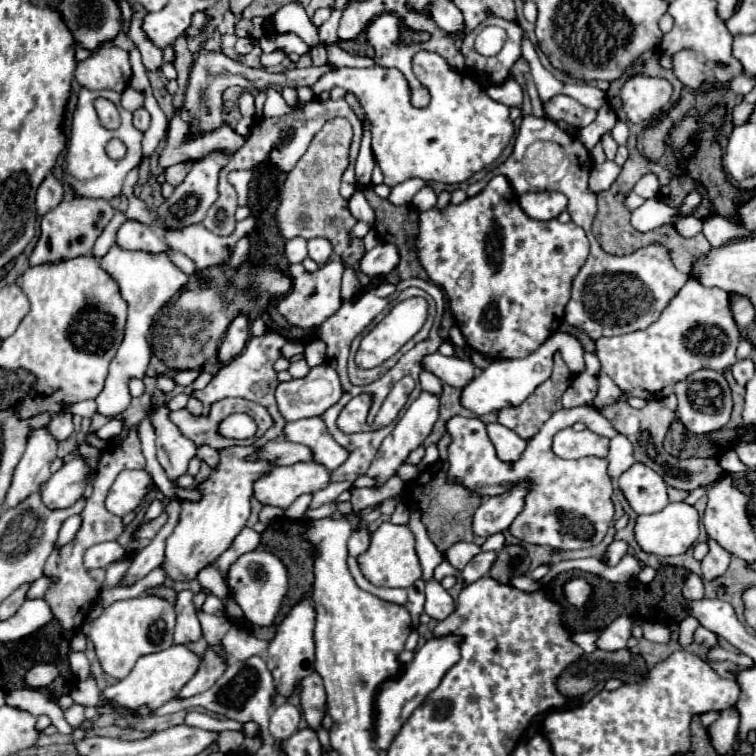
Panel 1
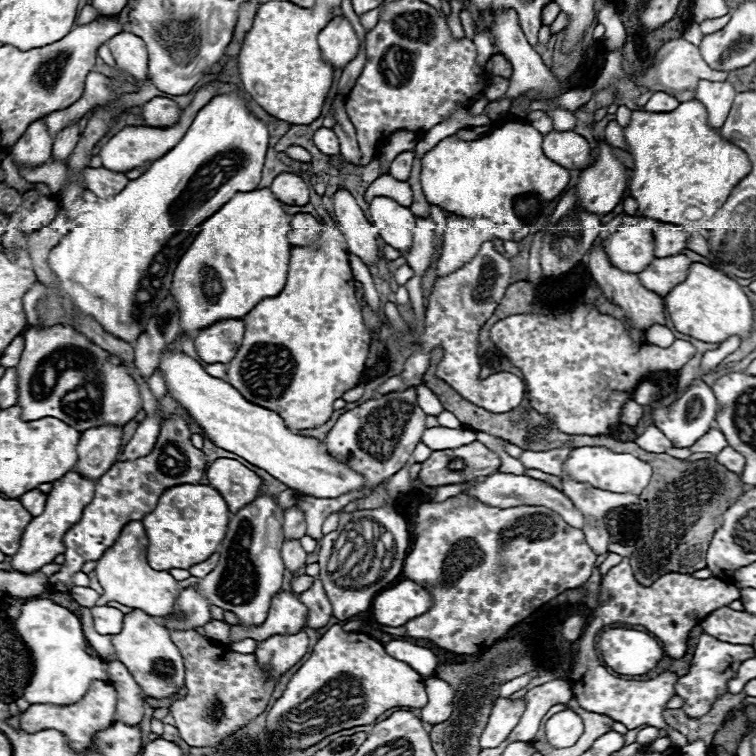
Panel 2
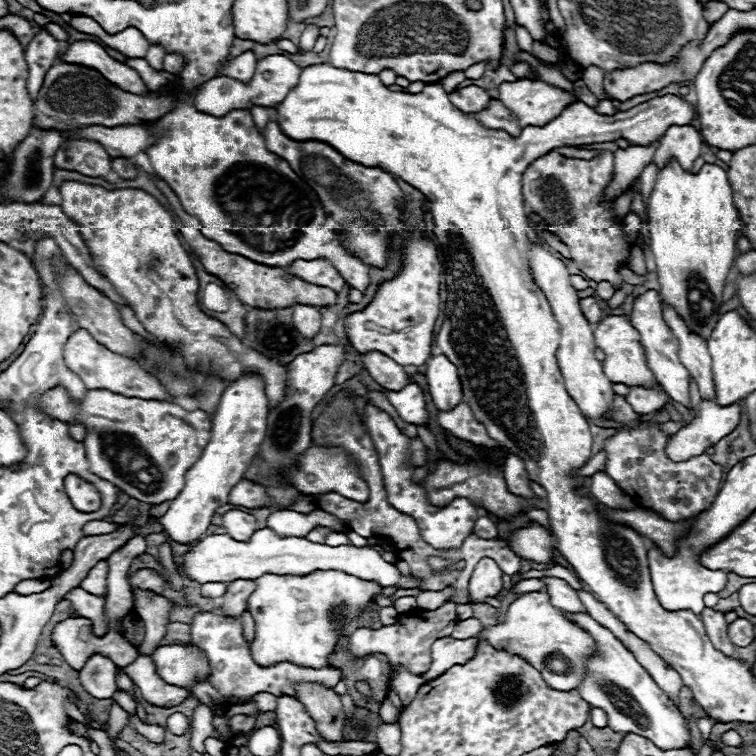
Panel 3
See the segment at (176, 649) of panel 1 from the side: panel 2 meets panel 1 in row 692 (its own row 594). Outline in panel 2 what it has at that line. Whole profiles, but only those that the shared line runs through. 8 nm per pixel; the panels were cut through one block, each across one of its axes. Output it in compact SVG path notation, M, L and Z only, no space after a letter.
M128 522L116 542L96 562L96 576L100 586L104 588L102 602L116 600L134 610L142 610L148 616L168 616L172 614L172 606L178 596L176 580L168 572L156 572L146 564L146 544L148 536L142 522Z

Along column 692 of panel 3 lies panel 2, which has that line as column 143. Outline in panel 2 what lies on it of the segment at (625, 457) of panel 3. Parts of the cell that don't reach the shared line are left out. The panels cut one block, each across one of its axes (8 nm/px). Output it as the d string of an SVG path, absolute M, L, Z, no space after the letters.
M166 418L162 422L156 446L148 456L116 462L102 478L96 480L94 500L84 508L86 516L82 514L80 522L76 522L64 536L64 566L60 572L50 576L50 584L54 590L70 592L72 576L80 572L86 562L98 560L114 544L120 530L128 522L142 520L148 512L152 512L164 490L178 484L198 484L200 476L206 470L206 456L202 450L192 446L190 436L192 432L182 418Z

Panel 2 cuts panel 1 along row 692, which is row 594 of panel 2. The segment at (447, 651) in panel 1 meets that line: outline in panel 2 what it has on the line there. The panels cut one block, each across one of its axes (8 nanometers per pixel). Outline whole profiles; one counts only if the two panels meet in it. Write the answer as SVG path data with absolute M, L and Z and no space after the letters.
M402 580L386 590L382 590L372 602L372 618L382 626L404 626L414 616L426 612L432 604L426 588L414 584L412 580Z

